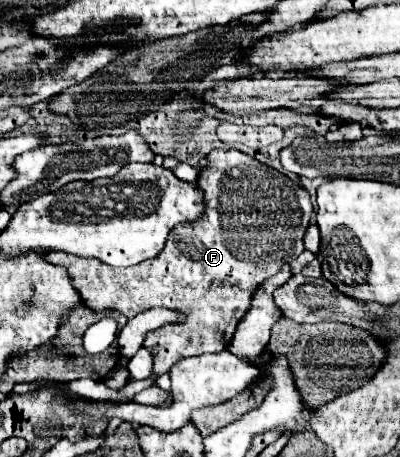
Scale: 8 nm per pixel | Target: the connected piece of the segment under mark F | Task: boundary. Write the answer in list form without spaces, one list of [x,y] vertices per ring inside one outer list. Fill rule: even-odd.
[[[213,150],[207,154],[207,158],[209,164],[201,170],[197,180],[197,184],[209,196],[207,214],[203,214],[195,224],[179,224],[179,228],[167,238],[167,244],[159,256],[129,268],[113,268],[109,264],[103,264],[101,260],[73,256],[67,252],[47,254],[49,262],[63,264],[67,266],[67,270],[71,270],[73,284],[83,296],[83,304],[95,312],[117,310],[127,318],[135,318],[139,312],[145,312],[153,306],[165,306],[183,318],[183,322],[165,324],[163,330],[147,334],[145,346],[159,348],[159,352],[155,352],[153,368],[157,376],[167,374],[169,368],[181,358],[225,350],[239,320],[251,308],[255,290],[305,250],[303,236],[313,214],[309,192],[305,188],[239,150]]]

